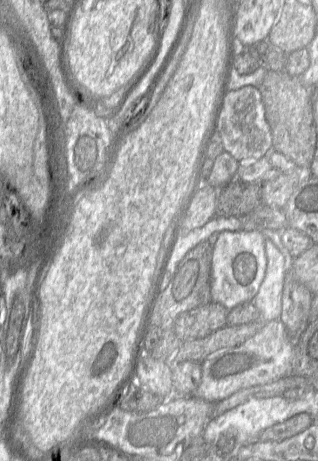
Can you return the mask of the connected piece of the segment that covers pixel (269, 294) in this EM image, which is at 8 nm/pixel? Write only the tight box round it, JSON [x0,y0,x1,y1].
[251,238,286,322]

